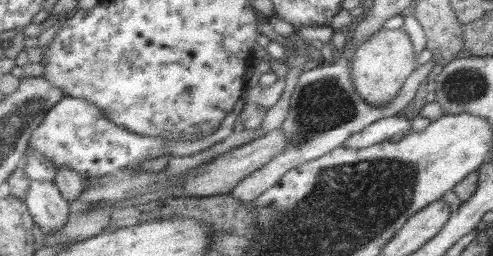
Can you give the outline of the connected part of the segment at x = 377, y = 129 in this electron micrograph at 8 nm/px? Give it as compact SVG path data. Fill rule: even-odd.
M403 116L386 117L385 119L377 120L369 127L354 133L343 145L354 148L369 147L391 137L395 137L397 133L407 133L411 131L411 120Z

